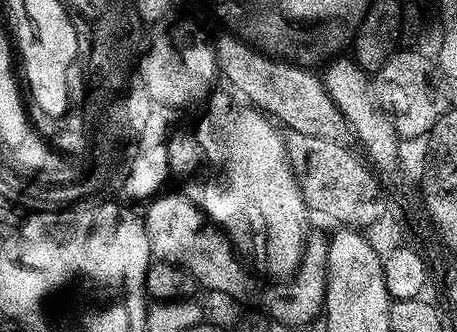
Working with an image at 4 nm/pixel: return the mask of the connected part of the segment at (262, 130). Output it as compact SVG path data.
M212 94L206 100L207 112L196 121L192 131L179 131L176 135L174 132L168 138L170 174L183 182L183 194L189 196L223 230L232 247L256 272L275 275L271 277L290 277L299 268L303 249L309 242L309 208L287 156L284 132L260 108L250 105L238 107L229 96L219 94Z

